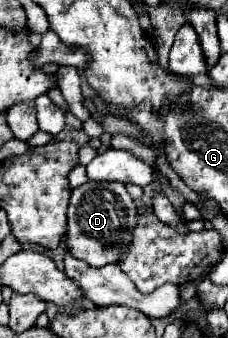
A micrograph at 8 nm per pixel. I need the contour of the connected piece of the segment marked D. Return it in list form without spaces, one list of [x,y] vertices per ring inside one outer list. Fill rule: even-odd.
[[[85,183],[71,191],[67,211],[67,247],[69,251],[89,263],[91,267],[103,267],[107,263],[119,263],[119,257],[131,247],[133,229],[137,225],[137,205],[129,197],[123,183]]]

